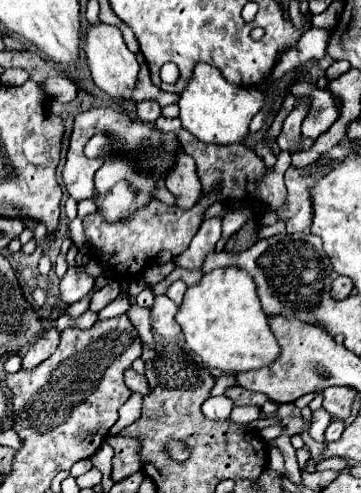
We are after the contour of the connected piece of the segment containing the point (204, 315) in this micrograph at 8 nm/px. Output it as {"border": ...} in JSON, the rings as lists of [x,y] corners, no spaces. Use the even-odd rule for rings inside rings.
{"border":[[[217,268],[205,274],[199,286],[187,288],[175,320],[183,328],[189,348],[211,368],[239,374],[271,366],[279,358],[281,348],[261,310],[255,282],[241,268]]]}

